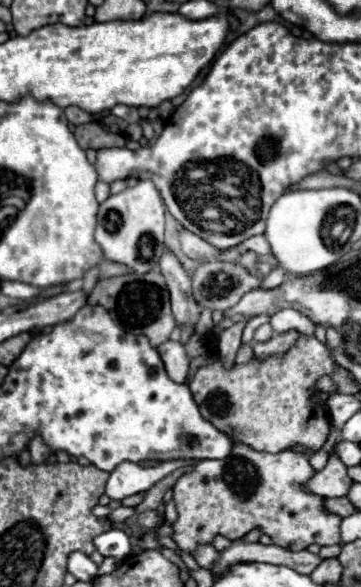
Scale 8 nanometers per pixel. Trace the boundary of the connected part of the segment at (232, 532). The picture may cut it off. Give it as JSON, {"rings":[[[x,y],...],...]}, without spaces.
{"rings":[[[234,443],[228,463],[226,459],[200,461],[190,473],[184,473],[176,481],[172,493],[178,519],[172,523],[172,539],[190,555],[194,555],[200,545],[212,545],[216,535],[236,541],[252,529],[260,529],[274,545],[290,551],[302,551],[312,543],[340,543],[342,517],[330,513],[324,499],[304,487],[314,473],[306,455],[294,451],[272,455]]]}

